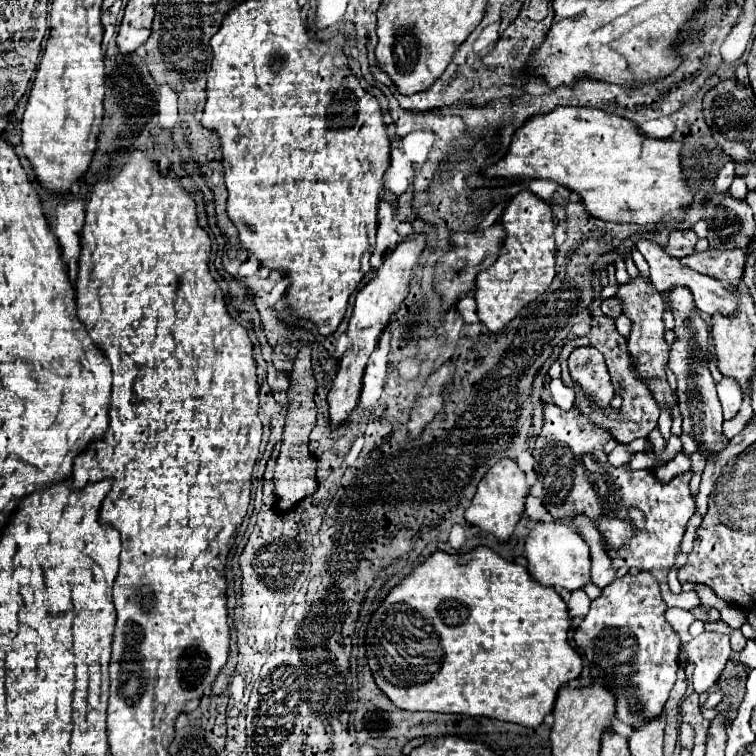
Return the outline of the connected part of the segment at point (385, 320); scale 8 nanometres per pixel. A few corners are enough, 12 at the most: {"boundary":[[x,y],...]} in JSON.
{"boundary":[[424,235],[402,241],[358,291],[328,393],[330,427],[356,409],[368,359],[408,297]]}

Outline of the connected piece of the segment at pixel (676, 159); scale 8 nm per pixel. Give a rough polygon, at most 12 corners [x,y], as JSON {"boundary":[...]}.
{"boundary":[[592,107],[522,125],[488,177],[612,223],[684,221],[682,143]]}

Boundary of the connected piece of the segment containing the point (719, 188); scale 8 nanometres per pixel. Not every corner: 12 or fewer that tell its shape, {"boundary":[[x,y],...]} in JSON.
{"boundary":[[735,162],[724,164],[715,189],[727,193],[734,178]]}

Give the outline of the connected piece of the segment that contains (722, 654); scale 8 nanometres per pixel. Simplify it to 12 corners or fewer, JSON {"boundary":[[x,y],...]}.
{"boundary":[[702,633],[686,645],[694,691],[720,679],[730,637]]}

